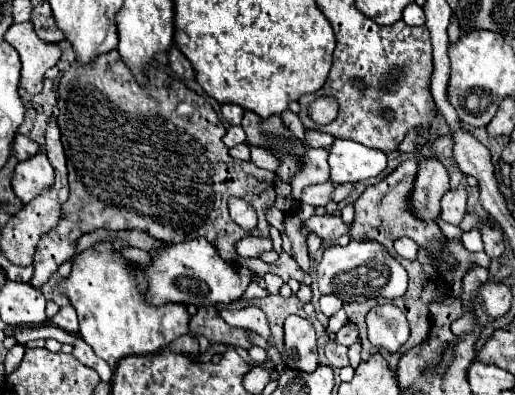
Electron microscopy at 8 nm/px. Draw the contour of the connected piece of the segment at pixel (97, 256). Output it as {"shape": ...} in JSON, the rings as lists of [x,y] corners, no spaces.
{"shape":[[[116,236],[96,242],[90,250],[76,254],[70,274],[54,284],[56,290],[64,290],[66,298],[78,312],[82,340],[112,368],[122,356],[154,354],[182,334],[190,334],[190,314],[184,304],[154,306],[144,300],[142,294],[148,288],[148,280],[140,270],[134,270],[134,262],[120,254],[120,250],[128,246],[128,242]]]}

